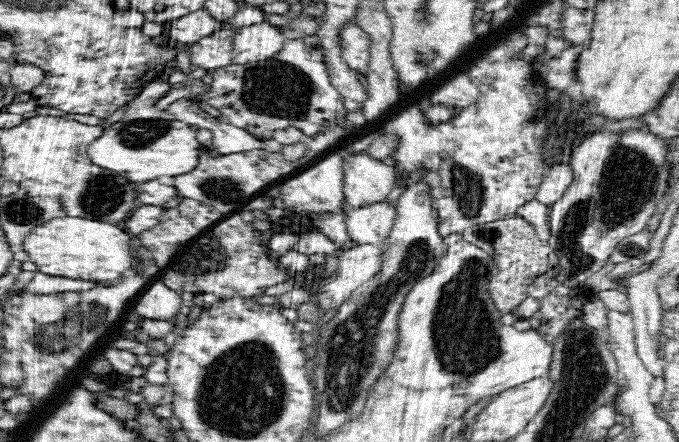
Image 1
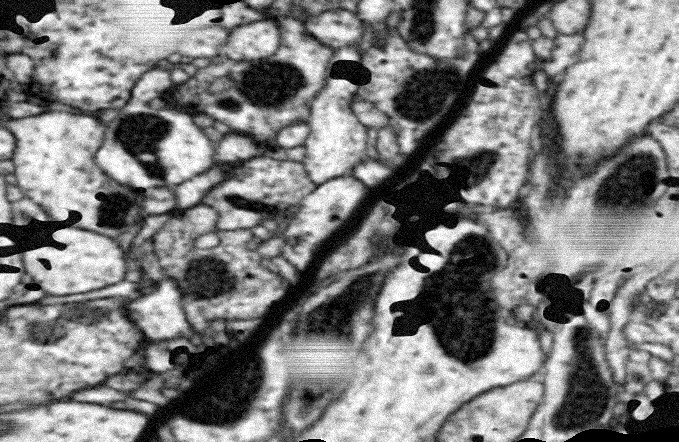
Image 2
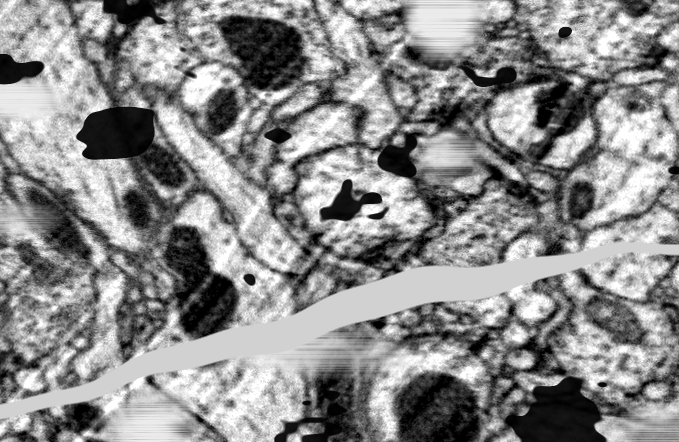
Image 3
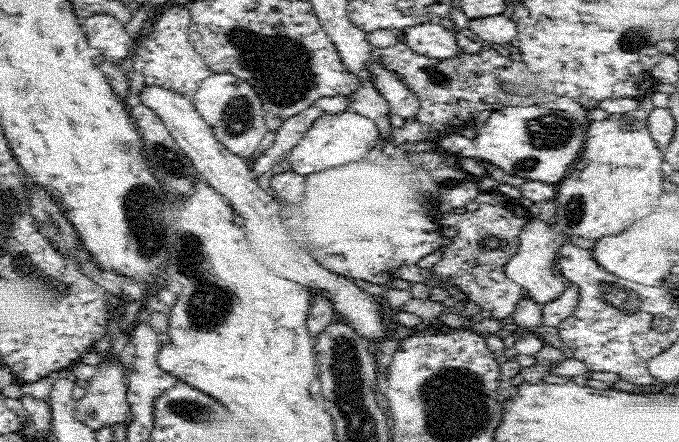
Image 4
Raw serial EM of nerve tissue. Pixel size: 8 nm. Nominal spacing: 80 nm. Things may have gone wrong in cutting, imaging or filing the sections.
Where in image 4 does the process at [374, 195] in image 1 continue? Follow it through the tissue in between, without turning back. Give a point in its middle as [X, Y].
[337, 139]

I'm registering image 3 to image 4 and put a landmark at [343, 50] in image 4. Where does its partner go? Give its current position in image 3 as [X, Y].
[340, 33]

